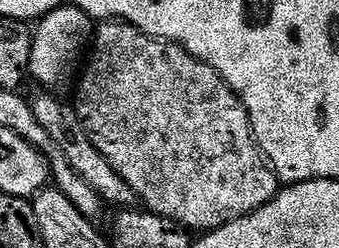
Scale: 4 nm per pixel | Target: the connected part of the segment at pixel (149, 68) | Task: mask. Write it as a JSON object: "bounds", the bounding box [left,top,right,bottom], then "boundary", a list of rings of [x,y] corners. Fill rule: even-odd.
{"bounds":[72,20,280,230],"boundary":[[[107,20],[97,25],[92,37],[92,51],[85,61],[86,73],[78,84],[78,93],[72,99],[73,107],[76,109],[78,118],[83,129],[88,130],[90,140],[108,158],[110,165],[122,176],[125,184],[129,185],[140,201],[143,200],[145,207],[160,216],[167,216],[169,220],[176,220],[179,224],[191,229],[213,230],[223,228],[224,225],[239,220],[250,212],[255,212],[260,206],[277,196],[280,191],[280,181],[270,161],[262,153],[258,141],[254,139],[254,131],[250,125],[250,115],[242,104],[242,99],[237,96],[229,86],[222,81],[222,76],[210,64],[203,60],[195,60],[185,48],[169,40],[158,40],[155,36],[149,36],[141,32],[135,24],[128,24],[125,20]]]}

